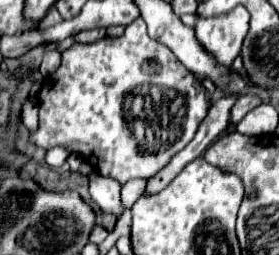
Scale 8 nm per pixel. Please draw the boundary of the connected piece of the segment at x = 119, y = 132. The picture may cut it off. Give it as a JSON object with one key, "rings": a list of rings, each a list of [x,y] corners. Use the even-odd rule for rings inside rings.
{"rings":[[[137,19],[125,27],[121,37],[103,37],[89,45],[71,45],[61,53],[59,69],[45,79],[39,95],[39,127],[29,135],[29,141],[41,149],[61,145],[73,153],[79,153],[99,175],[111,177],[125,185],[129,179],[149,179],[163,169],[175,153],[179,153],[193,137],[207,115],[207,99],[203,85],[173,57],[173,51],[153,41],[147,35],[145,21]],[[137,85],[169,85],[177,93],[185,93],[189,105],[189,117],[185,117],[185,129],[181,141],[175,141],[161,153],[137,153],[133,137],[125,133],[125,117],[121,117],[123,101],[127,93],[133,93]]]}

